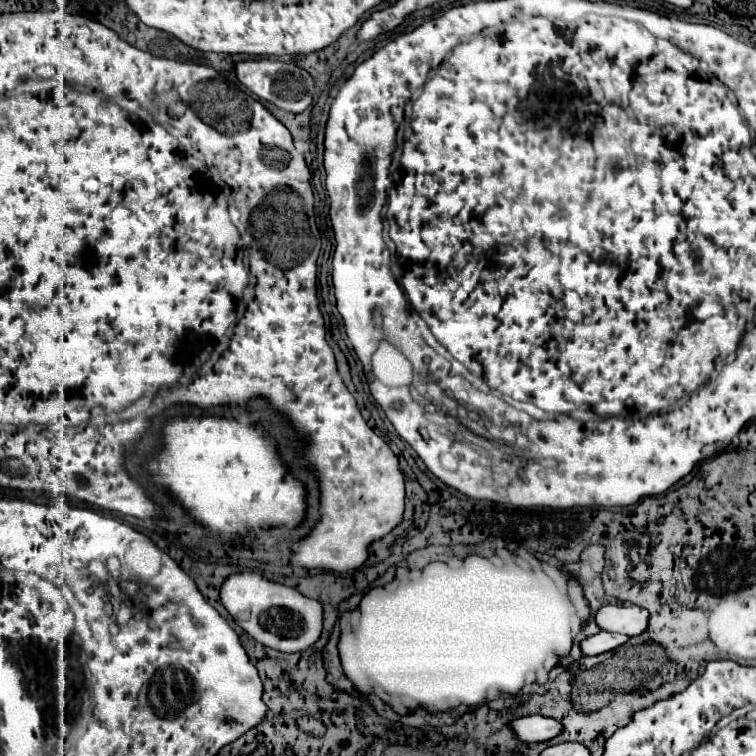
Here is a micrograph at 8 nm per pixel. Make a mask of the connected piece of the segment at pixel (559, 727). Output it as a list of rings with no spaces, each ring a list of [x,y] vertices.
[[[543,715],[521,717],[521,719],[515,719],[511,725],[513,725],[517,737],[525,743],[549,741],[549,739],[563,733],[563,723],[561,721],[557,721],[553,717],[543,717]]]

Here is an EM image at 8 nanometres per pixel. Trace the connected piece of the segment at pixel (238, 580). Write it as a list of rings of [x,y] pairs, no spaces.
[[[257,573],[231,575],[221,587],[221,603],[243,631],[265,647],[281,653],[301,653],[309,649],[319,637],[323,627],[321,603],[301,595],[293,587],[271,583]]]

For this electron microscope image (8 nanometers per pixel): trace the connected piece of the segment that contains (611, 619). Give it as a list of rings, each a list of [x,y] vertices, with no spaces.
[[[605,605],[597,613],[597,625],[603,631],[635,637],[635,635],[643,635],[647,631],[649,613],[647,613],[647,609],[637,607],[637,605],[631,605],[631,607]]]

